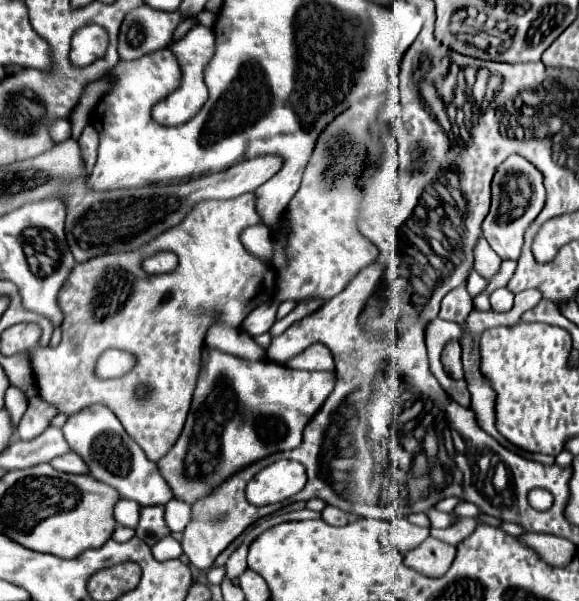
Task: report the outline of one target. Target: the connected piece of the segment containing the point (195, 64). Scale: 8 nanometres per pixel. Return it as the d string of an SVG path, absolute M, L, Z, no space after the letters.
M194 25L182 41L168 47L176 55L176 59L182 67L182 85L172 95L168 95L164 101L154 105L154 111L152 111L154 121L158 121L160 125L180 125L180 123L190 121L202 109L202 105L208 99L208 87L204 83L204 67L214 57L214 43L216 43L216 37L210 27Z

